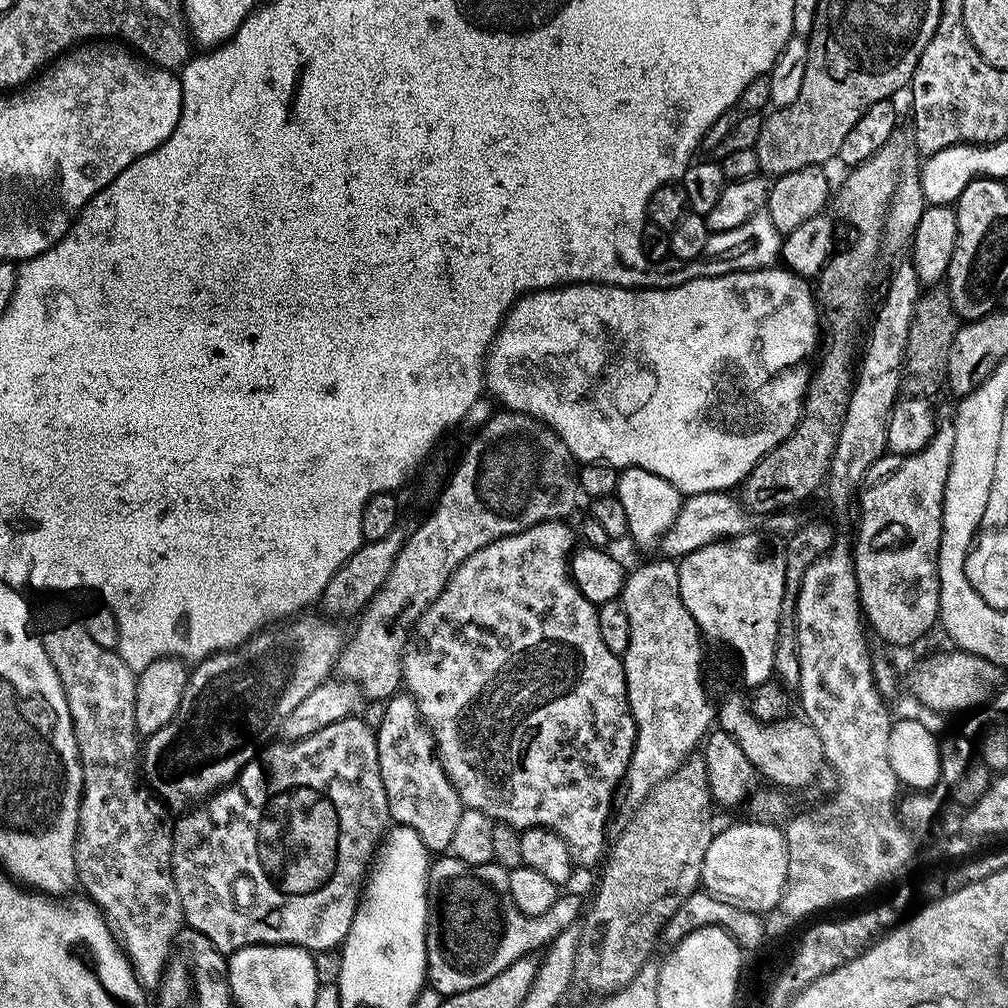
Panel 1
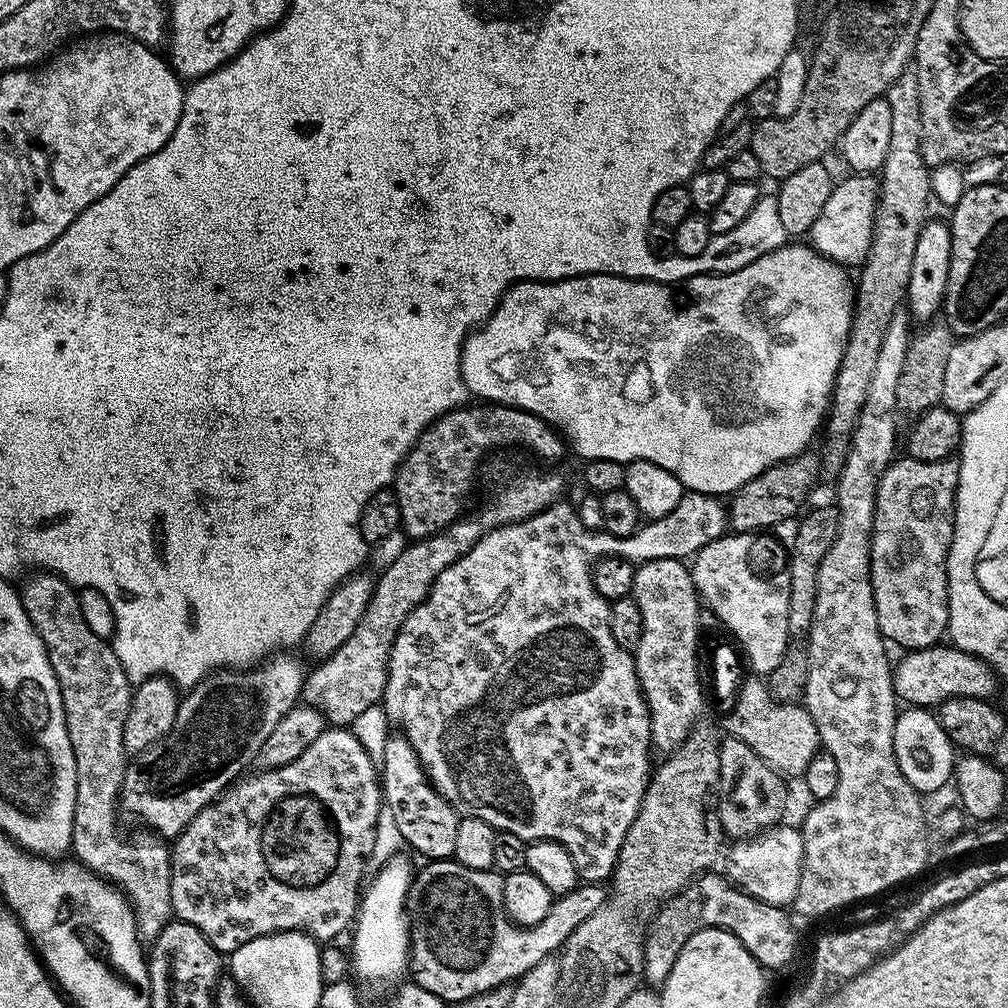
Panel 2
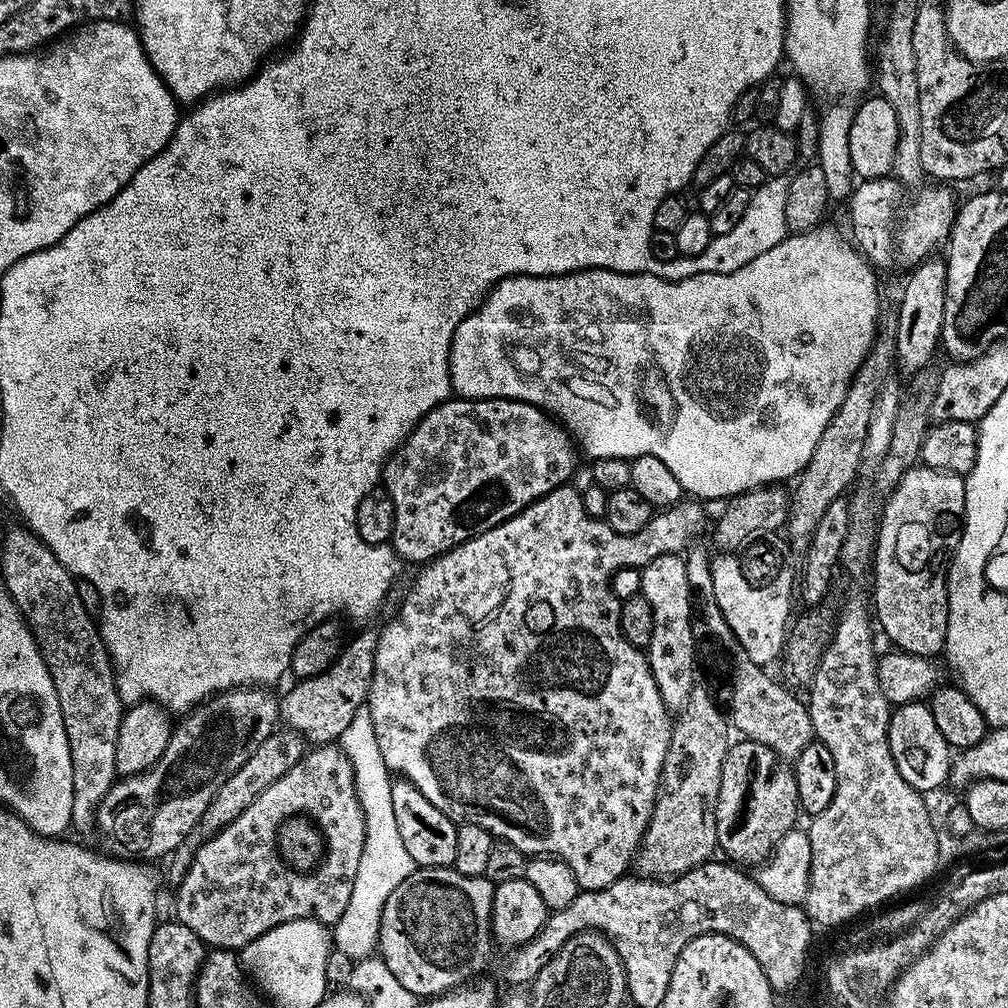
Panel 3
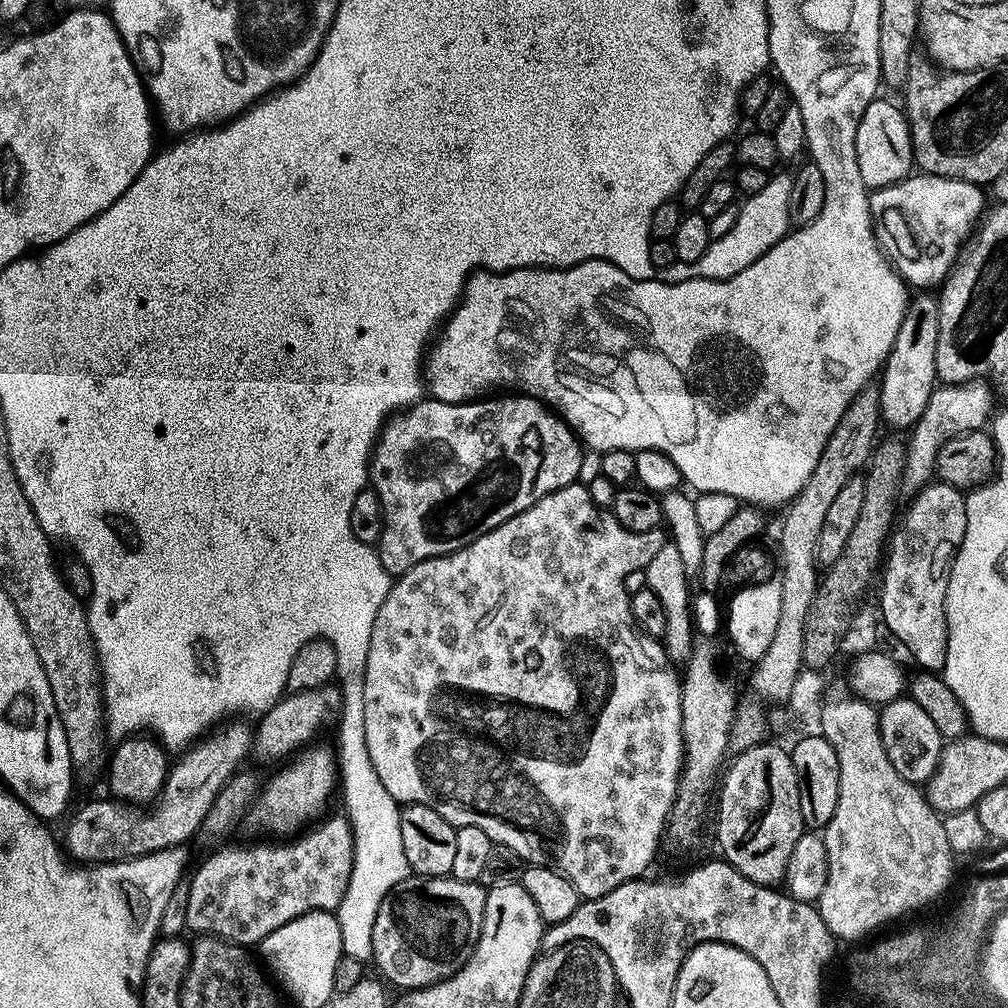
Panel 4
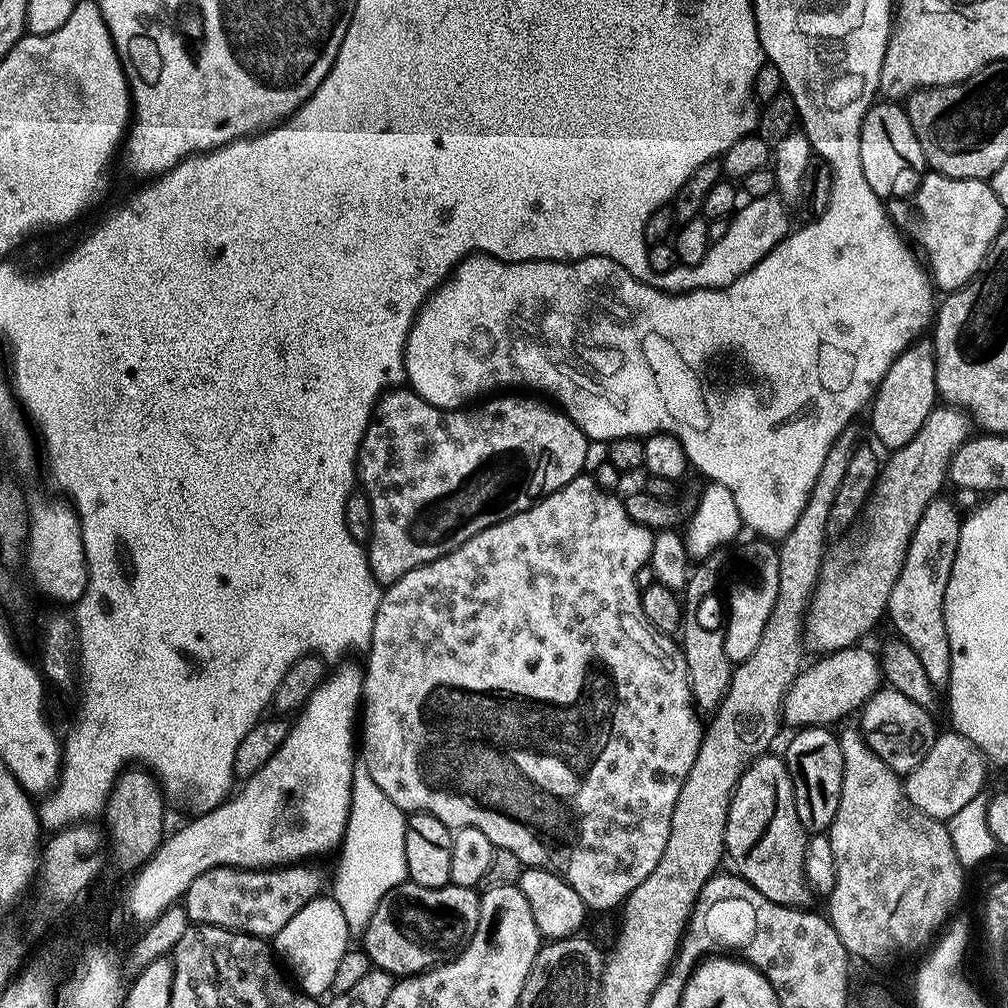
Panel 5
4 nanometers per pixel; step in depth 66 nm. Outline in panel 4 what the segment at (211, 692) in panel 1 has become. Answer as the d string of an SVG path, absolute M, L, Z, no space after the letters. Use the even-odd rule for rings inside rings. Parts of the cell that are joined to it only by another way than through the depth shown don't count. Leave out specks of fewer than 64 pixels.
M229 719L183 749L177 755L180 757L177 760L175 757L169 767L160 795L147 810L121 803L115 798L107 798L92 800L82 805L76 813L73 811L67 817L68 825L64 828L63 851L73 861L91 866L114 864L117 860L131 860L163 848L185 845L189 837L191 839L197 835L215 796L241 767L240 759L249 755L254 728L244 720L247 719Z

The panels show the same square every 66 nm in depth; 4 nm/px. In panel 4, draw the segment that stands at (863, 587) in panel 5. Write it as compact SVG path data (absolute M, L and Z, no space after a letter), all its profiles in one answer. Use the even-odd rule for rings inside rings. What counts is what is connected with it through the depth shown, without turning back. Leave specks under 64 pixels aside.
M971 380L965 384L945 384L941 383L930 394L930 402L926 402L926 410L922 410L922 418L918 418L918 422L912 425L910 435L906 442L906 462L904 463L904 478L902 488L905 493L915 494L929 483L936 476L936 459L942 450L942 446L950 438L962 435L963 432L975 432L983 429L989 423L990 417L993 415L992 410L992 392L994 388L991 383L984 380Z

